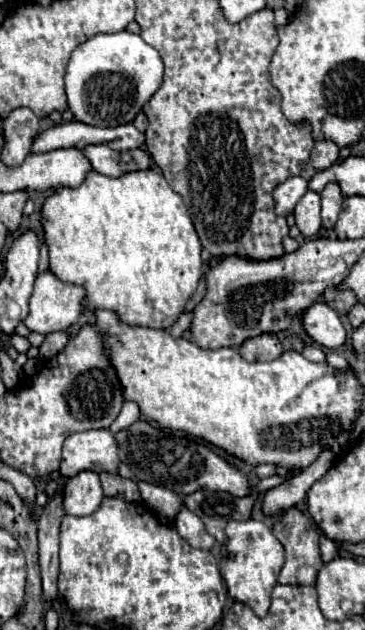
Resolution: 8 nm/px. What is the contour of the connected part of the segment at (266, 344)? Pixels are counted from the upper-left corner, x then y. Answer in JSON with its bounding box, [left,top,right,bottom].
[236,333,282,361]

